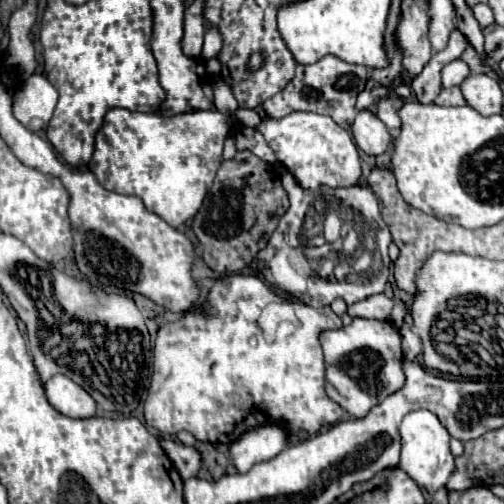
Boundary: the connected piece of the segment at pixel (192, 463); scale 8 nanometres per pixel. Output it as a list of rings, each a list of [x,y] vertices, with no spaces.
[[[175,439],[161,441],[161,447],[169,455],[173,465],[177,467],[179,475],[183,477],[183,481],[197,475],[197,471],[201,467],[201,453],[195,447],[185,447]]]

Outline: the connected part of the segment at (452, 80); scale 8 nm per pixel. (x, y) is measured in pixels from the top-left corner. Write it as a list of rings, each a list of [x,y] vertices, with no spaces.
[[[455,59],[451,63],[447,63],[443,69],[441,69],[441,85],[443,87],[453,87],[453,85],[461,85],[463,79],[469,75],[469,67],[467,63]]]

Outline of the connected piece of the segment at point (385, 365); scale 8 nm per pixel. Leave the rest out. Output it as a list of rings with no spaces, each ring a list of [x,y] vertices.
[[[355,317],[347,327],[337,331],[321,333],[321,347],[325,353],[327,365],[327,383],[339,393],[335,399],[351,417],[365,417],[371,407],[379,405],[387,395],[399,391],[405,385],[403,375],[403,355],[401,355],[401,335],[389,321],[371,321],[363,317]]]

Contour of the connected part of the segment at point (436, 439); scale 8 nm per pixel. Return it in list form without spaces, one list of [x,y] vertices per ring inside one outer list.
[[[411,411],[403,417],[403,423],[399,427],[401,431],[401,459],[399,459],[399,469],[403,469],[419,487],[423,487],[429,495],[433,495],[441,485],[445,485],[455,469],[453,455],[449,451],[449,433],[447,429],[439,423],[439,419],[427,411]]]

